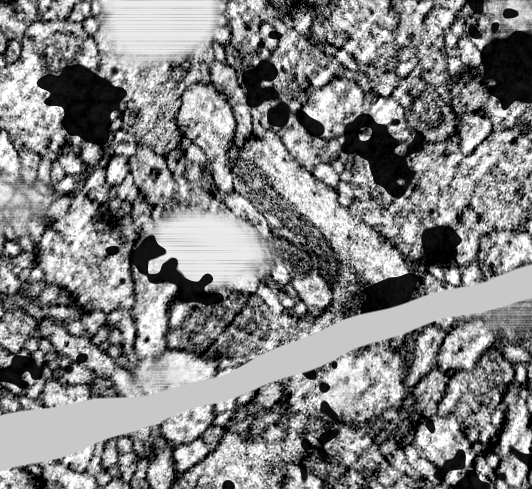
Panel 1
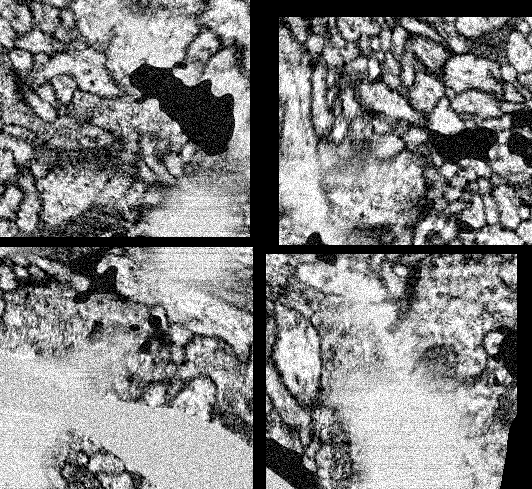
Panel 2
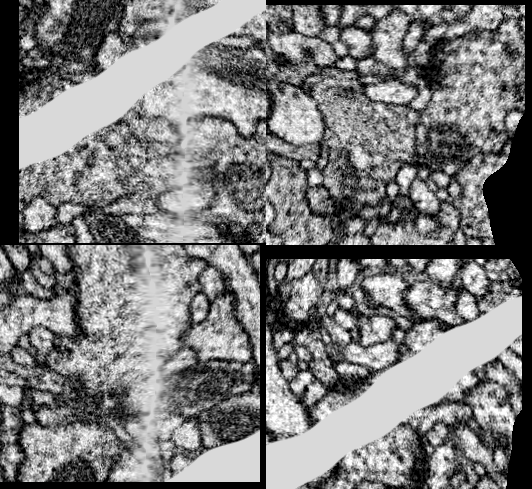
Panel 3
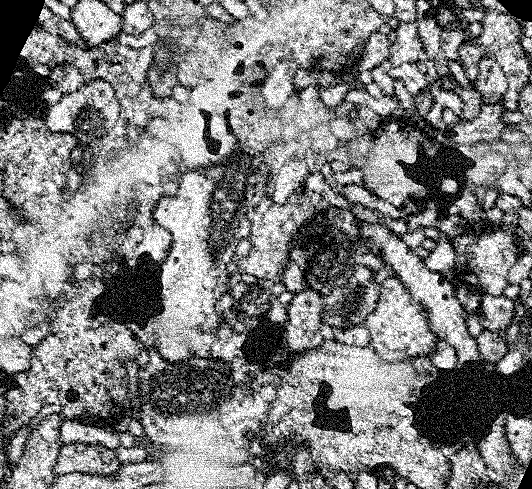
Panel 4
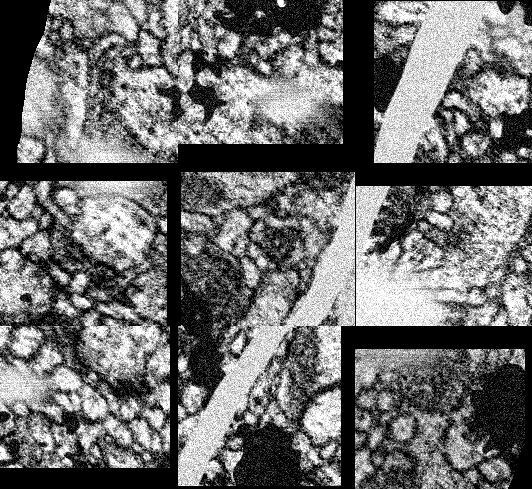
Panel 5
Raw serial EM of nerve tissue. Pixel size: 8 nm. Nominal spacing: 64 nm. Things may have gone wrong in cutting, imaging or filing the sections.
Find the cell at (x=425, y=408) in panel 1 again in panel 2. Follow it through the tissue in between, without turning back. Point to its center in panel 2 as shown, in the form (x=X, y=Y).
(x=7, y=207)

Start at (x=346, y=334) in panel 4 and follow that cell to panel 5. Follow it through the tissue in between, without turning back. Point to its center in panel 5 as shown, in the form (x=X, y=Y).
(x=192, y=221)

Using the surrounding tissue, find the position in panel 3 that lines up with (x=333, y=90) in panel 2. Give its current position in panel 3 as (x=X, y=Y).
(x=293, y=352)

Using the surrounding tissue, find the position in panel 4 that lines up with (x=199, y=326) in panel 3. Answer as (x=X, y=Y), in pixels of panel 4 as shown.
(x=399, y=351)

